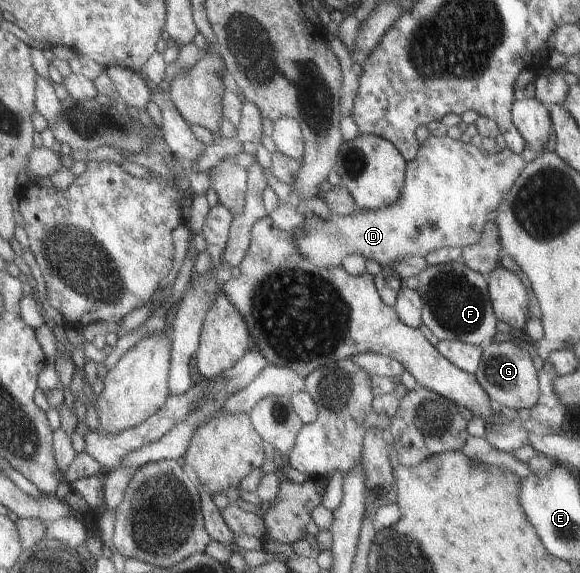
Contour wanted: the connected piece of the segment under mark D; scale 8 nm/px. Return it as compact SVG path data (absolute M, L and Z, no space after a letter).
M430 134L430 137L419 144L416 157L407 162L406 181L398 202L378 211L356 209L350 215L338 215L332 211L330 219L322 219L320 215L318 219L306 218L300 226L304 227L304 231L296 237L300 251L324 267L343 267L342 261L348 255L360 253L366 259L376 261L383 269L388 269L392 263L412 255L426 257L430 251L441 247L468 247L480 241L484 226L495 221L500 201L504 199L504 195L508 195L510 187L516 183L527 163L521 154L512 153L508 148L492 154L448 135L436 137Z

